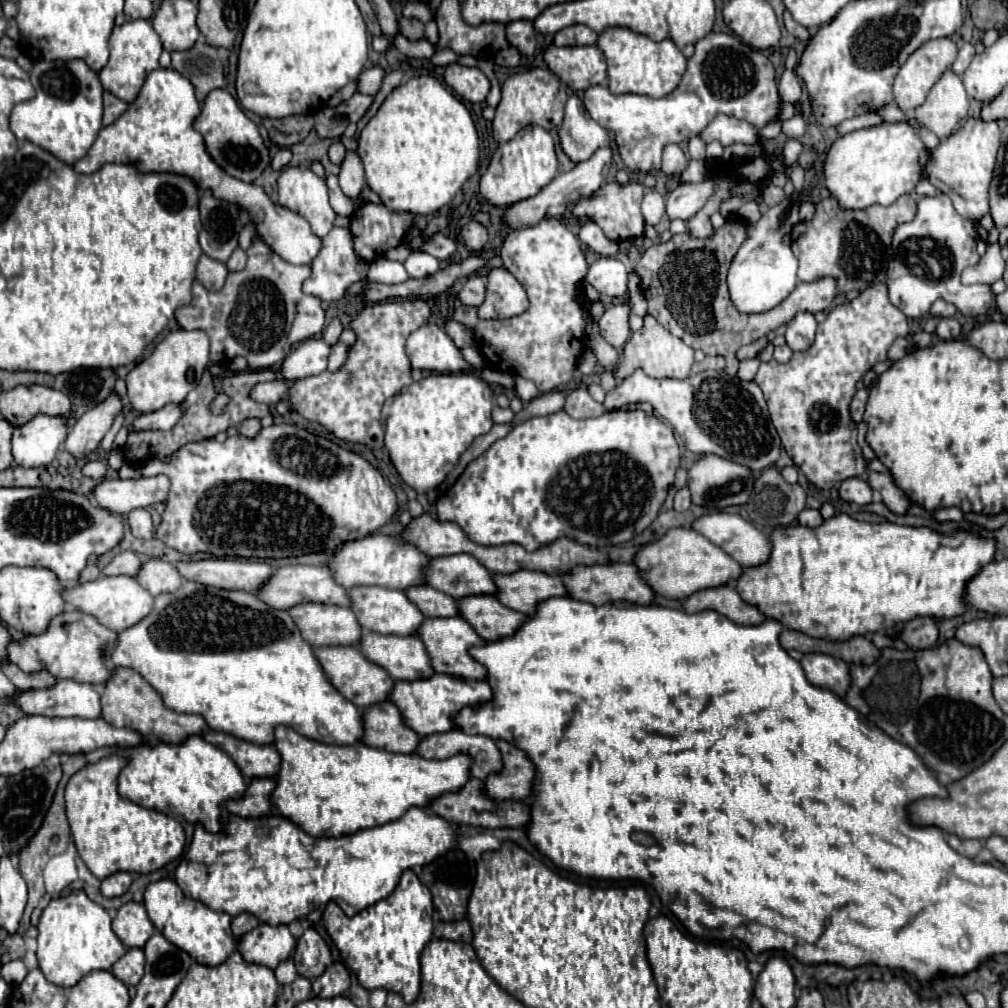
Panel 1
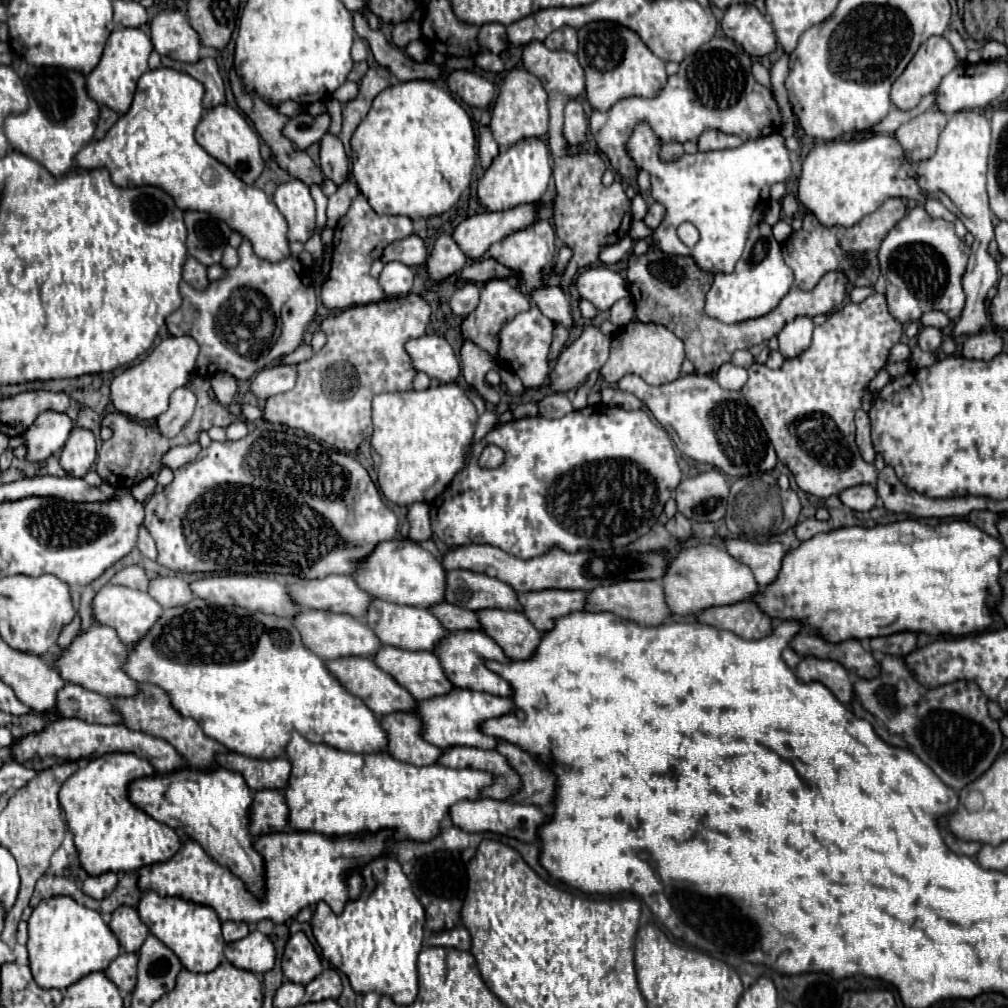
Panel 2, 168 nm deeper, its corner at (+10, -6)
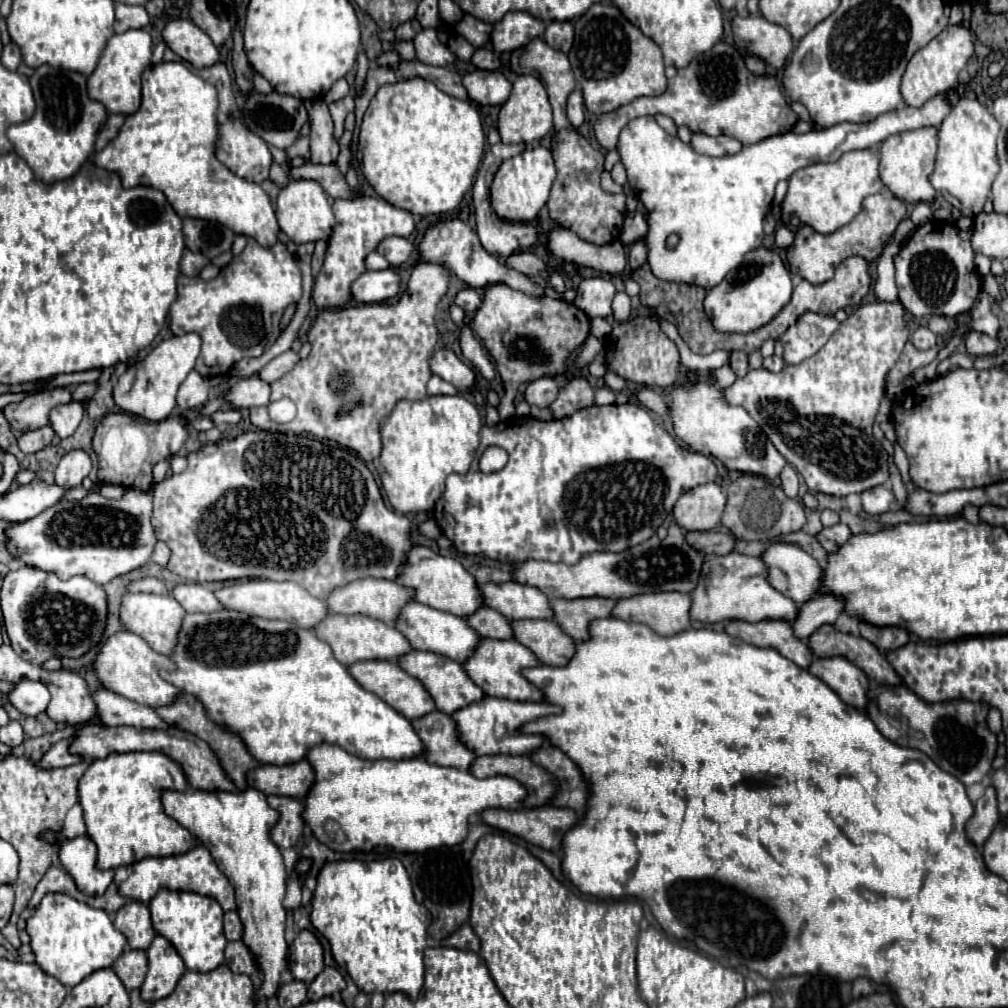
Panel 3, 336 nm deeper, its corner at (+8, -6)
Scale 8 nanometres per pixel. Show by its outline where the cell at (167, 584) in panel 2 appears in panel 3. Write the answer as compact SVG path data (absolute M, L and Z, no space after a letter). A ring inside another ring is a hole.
M186 583L176 585L172 597L188 611L188 613L214 613L222 611L224 605L216 599L214 591L200 583Z

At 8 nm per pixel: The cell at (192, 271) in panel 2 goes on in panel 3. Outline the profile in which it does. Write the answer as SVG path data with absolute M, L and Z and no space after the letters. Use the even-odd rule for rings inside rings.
M184 249L184 255L182 255L182 261L180 261L180 271L184 273L184 275L198 275L200 271L202 271L202 267L204 265L208 265L210 263L210 259L208 257L204 257L204 255L200 255L200 253L194 253L194 251L190 251L190 249Z

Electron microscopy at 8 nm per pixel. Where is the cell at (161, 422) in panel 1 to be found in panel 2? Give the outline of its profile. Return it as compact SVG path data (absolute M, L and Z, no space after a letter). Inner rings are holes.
M188 385L174 391L174 395L170 397L170 407L156 419L156 425L154 425L156 431L164 437L178 435L182 431L182 427L186 427L186 423L190 423L194 405L196 405L196 397L188 389Z

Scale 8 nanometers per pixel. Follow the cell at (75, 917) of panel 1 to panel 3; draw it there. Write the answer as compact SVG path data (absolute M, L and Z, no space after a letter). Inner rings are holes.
M48 893L36 913L26 921L36 963L44 973L60 979L66 987L78 985L92 971L112 967L126 947L126 937L114 929L112 919L104 909L94 909L64 893Z

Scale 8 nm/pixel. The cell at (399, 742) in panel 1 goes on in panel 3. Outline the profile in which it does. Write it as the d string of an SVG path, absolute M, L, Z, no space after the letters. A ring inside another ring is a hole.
M432 711L432 715L412 721L412 725L416 727L416 731L420 731L420 737L424 739L424 757L430 763L464 771L470 769L476 753L460 741L456 723L450 715L442 711Z

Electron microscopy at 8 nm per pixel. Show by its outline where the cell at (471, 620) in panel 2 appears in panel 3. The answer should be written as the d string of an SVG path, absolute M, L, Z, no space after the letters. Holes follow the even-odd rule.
M482 607L480 611L476 611L476 615L470 615L466 621L482 637L490 637L490 639L512 639L514 637L512 621L490 607Z

